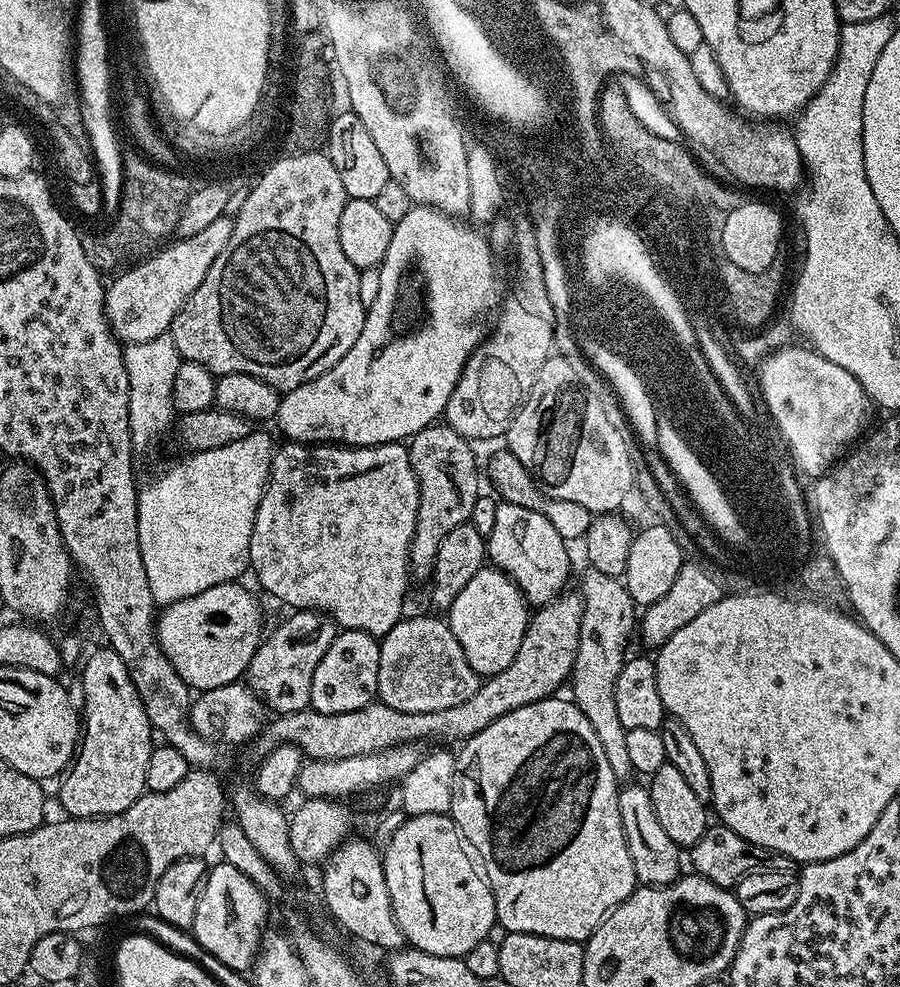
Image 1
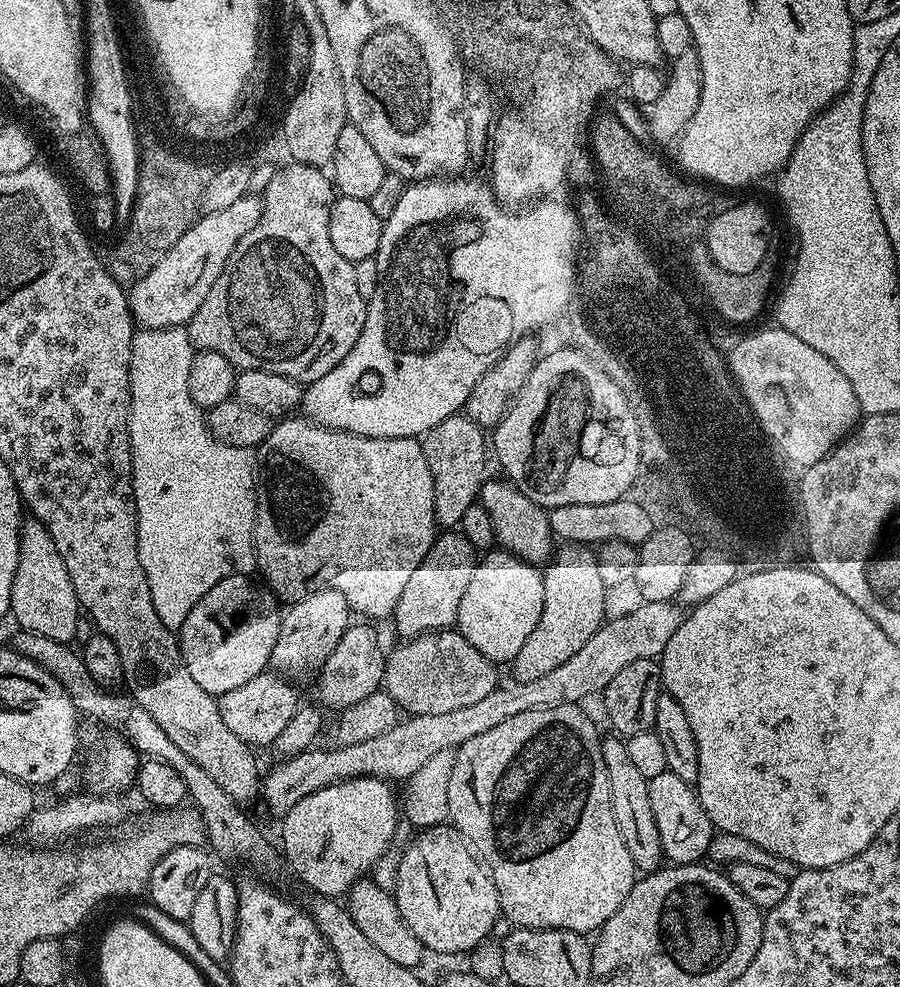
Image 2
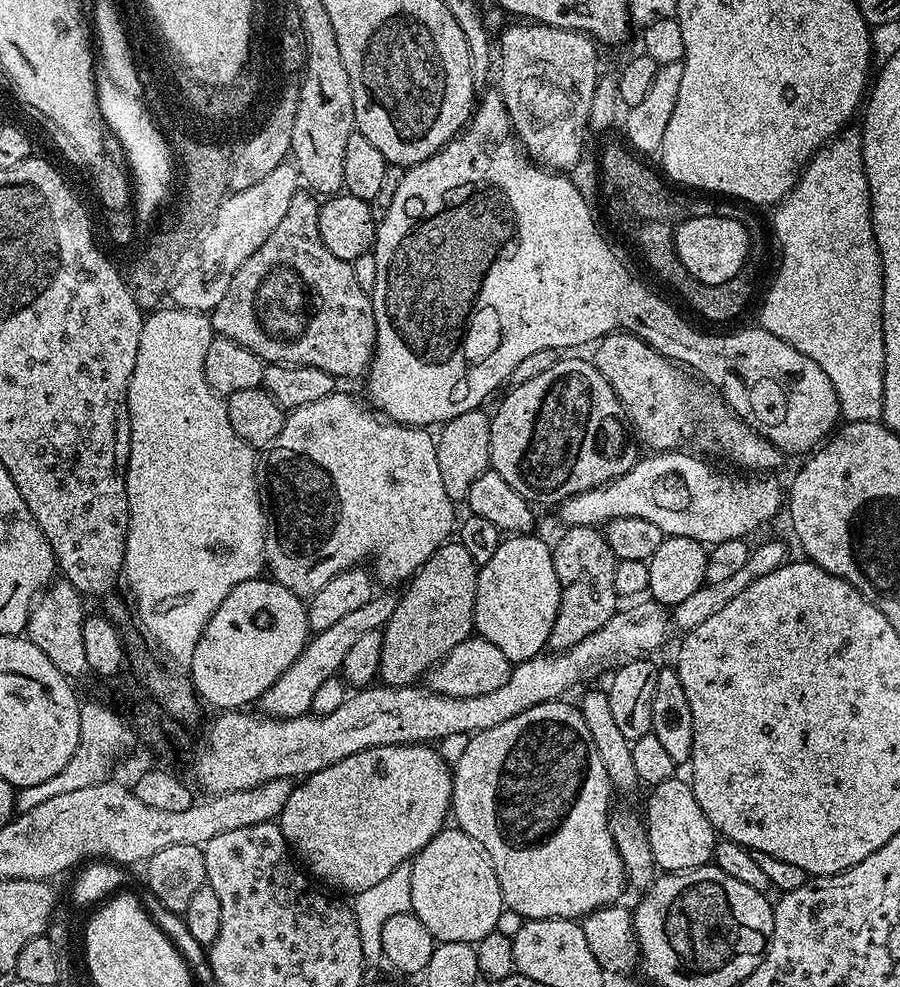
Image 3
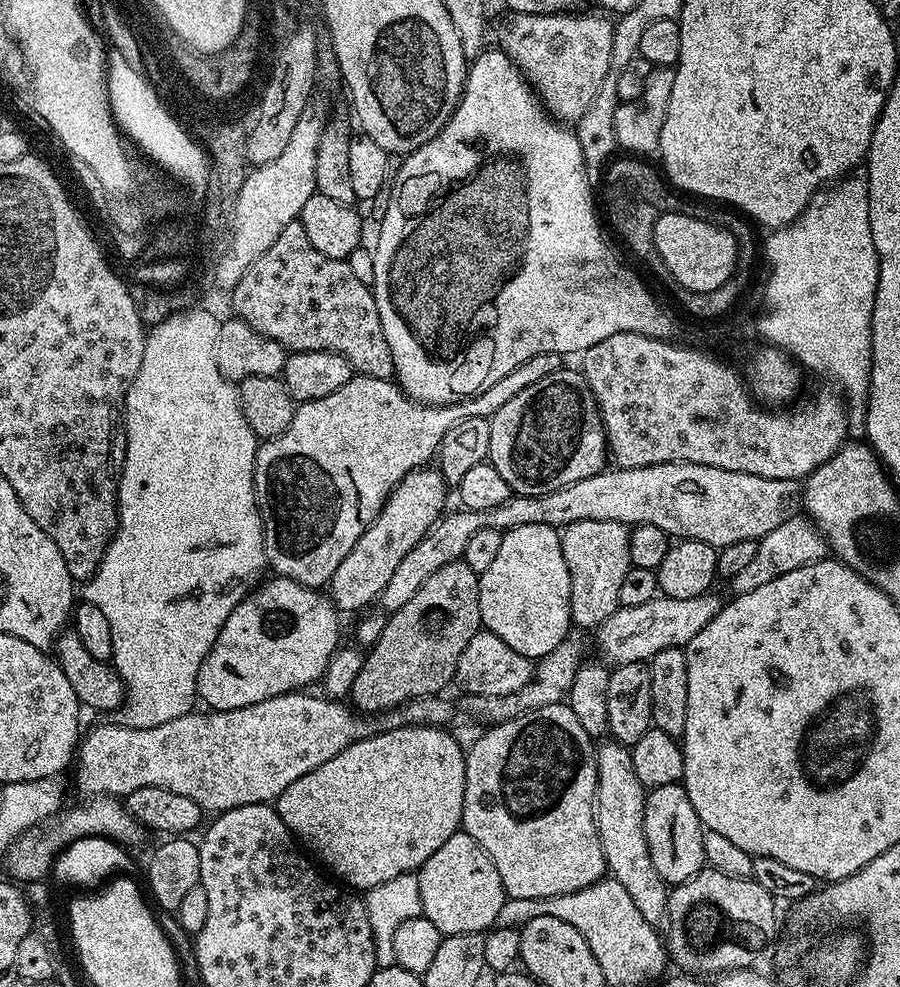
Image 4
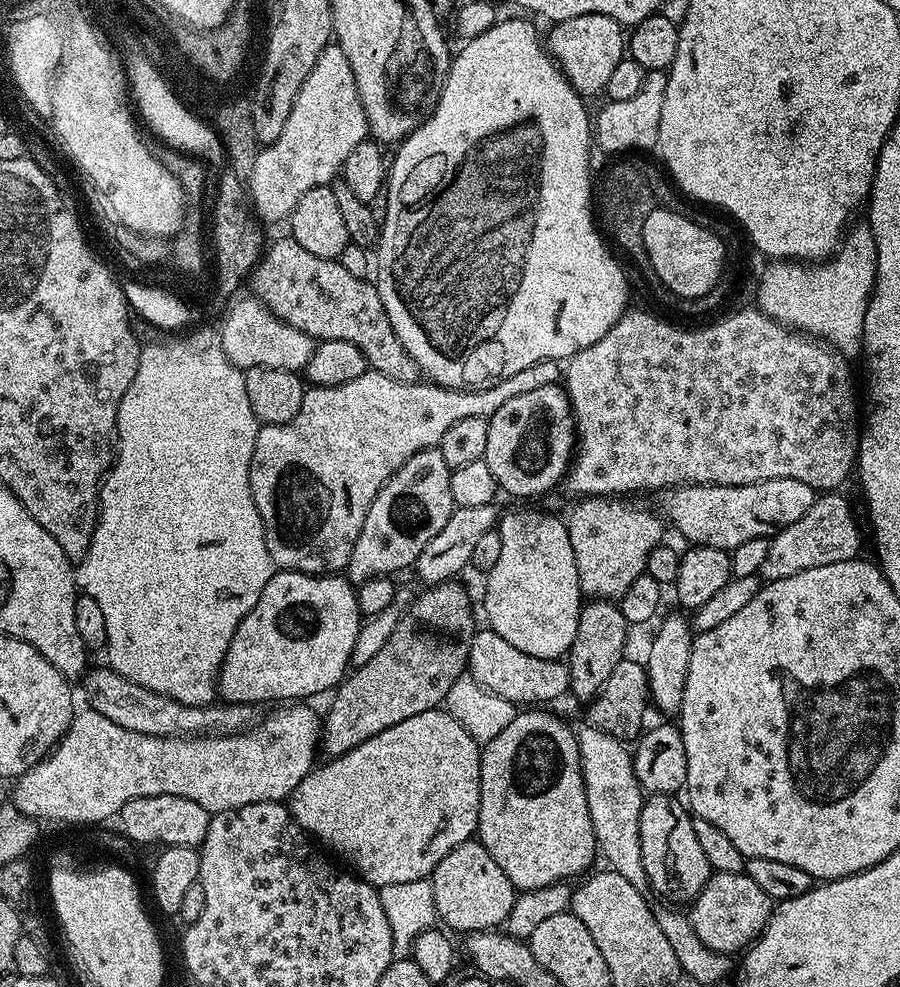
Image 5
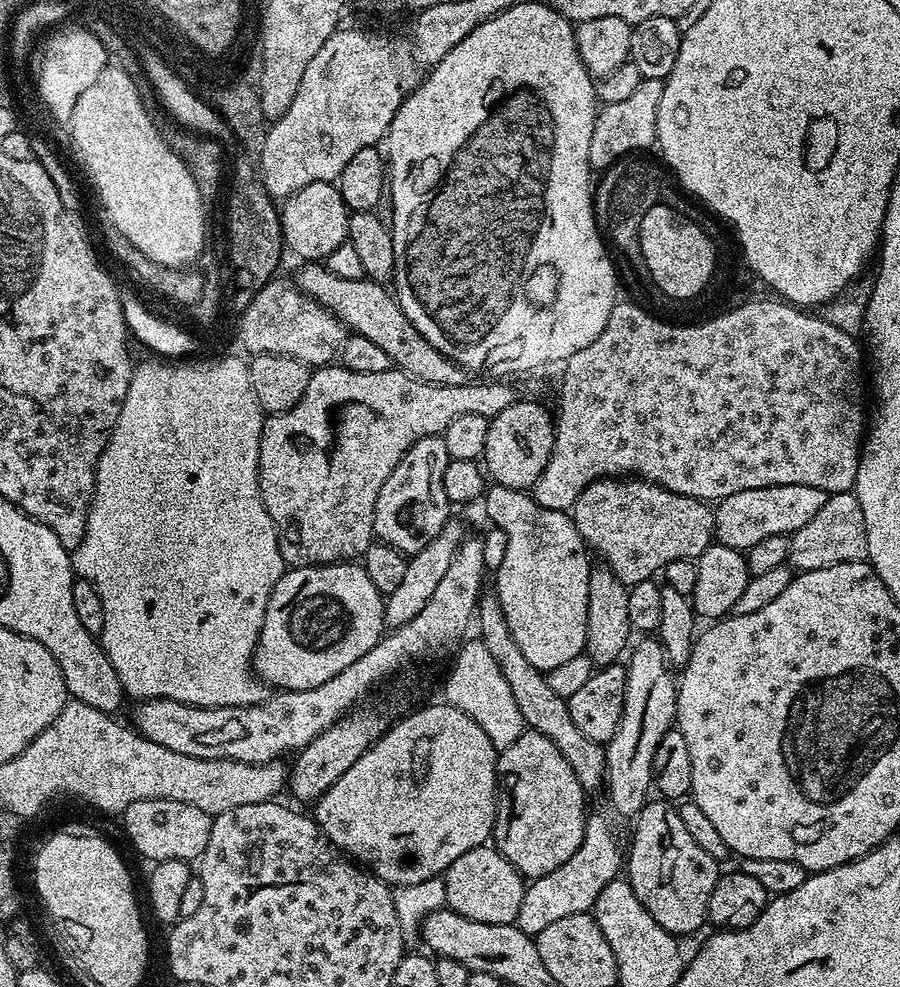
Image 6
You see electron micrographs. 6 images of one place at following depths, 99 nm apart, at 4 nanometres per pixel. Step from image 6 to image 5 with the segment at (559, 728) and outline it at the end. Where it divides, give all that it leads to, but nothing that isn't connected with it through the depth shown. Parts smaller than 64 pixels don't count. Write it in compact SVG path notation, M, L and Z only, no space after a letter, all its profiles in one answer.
M581 723L581 728L575 729L578 742L578 754L580 755L580 769L582 770L582 782L586 790L586 806L590 810L590 822L594 826L594 838L599 855L611 871L622 874L623 878L634 886L634 889L644 893L649 891L646 878L646 866L642 866L642 838L640 837L640 815L646 799L646 793L641 788L638 778L634 774L632 765L632 752L629 745L623 740L614 738L602 730L598 730L592 724Z

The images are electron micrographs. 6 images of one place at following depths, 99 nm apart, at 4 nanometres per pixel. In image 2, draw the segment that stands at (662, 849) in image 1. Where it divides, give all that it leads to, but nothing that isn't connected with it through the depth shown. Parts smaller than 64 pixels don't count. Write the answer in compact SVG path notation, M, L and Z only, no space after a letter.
M608 734L600 741L602 762L606 762L606 778L610 782L610 806L614 806L614 822L618 822L618 834L630 850L637 869L647 874L656 871L665 863L662 850L662 838L658 838L658 826L654 822L654 809L650 806L648 780L632 763L629 751L626 750L626 739L616 734Z

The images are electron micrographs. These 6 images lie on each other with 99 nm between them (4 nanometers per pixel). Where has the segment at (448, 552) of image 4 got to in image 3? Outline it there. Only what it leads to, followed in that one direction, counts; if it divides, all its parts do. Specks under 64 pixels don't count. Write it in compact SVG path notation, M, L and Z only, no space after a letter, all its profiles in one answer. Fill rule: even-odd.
M669 450L667 452L657 452L653 451L652 456L637 459L636 464L629 472L622 474L618 478L614 478L610 482L606 482L602 486L594 486L590 490L582 490L578 494L574 494L570 498L561 500L558 505L558 511L560 511L561 525L564 528L592 528L595 526L602 526L606 524L609 520L614 518L646 518L646 522L654 522L654 526L658 526L658 530L662 530L665 536L681 536L682 538L694 538L699 544L705 546L711 546L713 544L721 544L727 540L743 540L745 538L751 537L751 532L755 528L760 528L763 526L767 520L772 520L776 516L776 511L781 511L782 505L785 503L786 496L774 481L768 480L772 478L756 478L760 480L747 480L747 475L736 474L740 476L727 476L724 472L719 472L716 468L711 468L709 461L707 459L701 458L699 455L691 456L691 451L688 450ZM392 590L380 591L369 598L366 606L358 606L358 610L338 618L338 622L334 622L334 626L326 626L326 630L315 633L309 639L302 654L298 654L296 661L259 698L259 706L264 707L261 708L263 715L285 720L303 716L311 709L314 694L321 688L322 682L326 682L326 678L340 672L340 667L346 654L350 651L350 646L354 646L354 642L358 642L358 638L362 638L362 634L367 634L370 630L383 629L390 614L394 614L398 599L397 593Z

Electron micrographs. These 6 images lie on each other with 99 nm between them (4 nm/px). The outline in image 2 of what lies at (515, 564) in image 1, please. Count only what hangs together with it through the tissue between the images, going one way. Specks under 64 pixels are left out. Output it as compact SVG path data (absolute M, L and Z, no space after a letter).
M485 479L478 497L478 503L484 507L486 514L490 514L490 522L494 522L496 544L527 564L547 565L554 555L554 537L550 530L548 512L526 498L526 494L522 494L517 488L503 479L500 480Z

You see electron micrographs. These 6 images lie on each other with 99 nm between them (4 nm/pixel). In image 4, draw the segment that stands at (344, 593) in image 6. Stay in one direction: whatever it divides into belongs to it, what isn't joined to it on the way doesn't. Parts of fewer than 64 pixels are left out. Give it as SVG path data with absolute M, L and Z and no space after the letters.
M283 578L265 579L255 590L249 592L248 596L242 601L238 602L238 606L234 606L234 610L230 610L230 618L226 618L226 622L222 626L222 630L218 634L218 638L212 643L210 654L206 654L206 658L202 662L202 666L198 670L198 682L196 683L196 690L201 701L205 700L209 709L225 712L226 710L238 710L246 706L254 706L254 702L266 702L266 698L274 698L281 696L287 692L299 692L307 689L308 684L323 681L324 671L330 662L336 649L341 647L342 640L340 640L340 619L341 613L338 611L335 604L323 591L315 588L307 588L293 580L285 580Z

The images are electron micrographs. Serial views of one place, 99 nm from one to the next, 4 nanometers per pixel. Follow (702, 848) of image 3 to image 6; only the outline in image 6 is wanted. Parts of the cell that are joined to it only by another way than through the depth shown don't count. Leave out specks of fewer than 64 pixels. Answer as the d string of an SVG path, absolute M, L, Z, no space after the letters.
M649 799L636 813L634 823L632 845L626 848L628 884L651 917L673 936L684 938L687 932L698 931L708 920L710 894L721 878L721 865L694 842L675 803Z

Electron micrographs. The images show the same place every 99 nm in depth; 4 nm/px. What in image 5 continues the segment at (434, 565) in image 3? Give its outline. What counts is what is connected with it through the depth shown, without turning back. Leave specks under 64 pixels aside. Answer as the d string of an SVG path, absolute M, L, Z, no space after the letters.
M460 582L433 584L423 591L403 609L386 646L366 666L341 680L331 693L332 709L322 716L325 757L346 754L354 746L362 746L366 738L374 738L374 734L382 734L382 730L390 730L414 714L440 708L450 686L465 675L472 639L478 631L472 600Z

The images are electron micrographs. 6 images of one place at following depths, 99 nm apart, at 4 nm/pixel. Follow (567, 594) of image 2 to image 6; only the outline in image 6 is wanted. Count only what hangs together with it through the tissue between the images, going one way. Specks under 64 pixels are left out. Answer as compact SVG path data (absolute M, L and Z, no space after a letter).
M639 478L595 480L578 494L570 515L584 543L629 586L653 579L670 562L695 561L716 535L716 513L705 501L674 494Z

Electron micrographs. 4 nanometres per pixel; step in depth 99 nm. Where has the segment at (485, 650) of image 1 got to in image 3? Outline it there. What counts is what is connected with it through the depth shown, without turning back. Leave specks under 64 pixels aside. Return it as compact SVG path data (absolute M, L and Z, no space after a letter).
M512 534L501 539L494 558L479 569L476 578L476 597L474 598L475 635L486 642L494 642L502 654L512 661L513 665L526 662L530 658L541 655L548 648L550 630L554 626L554 618L560 605L560 583L554 570L552 548L544 540L539 540L536 534Z

